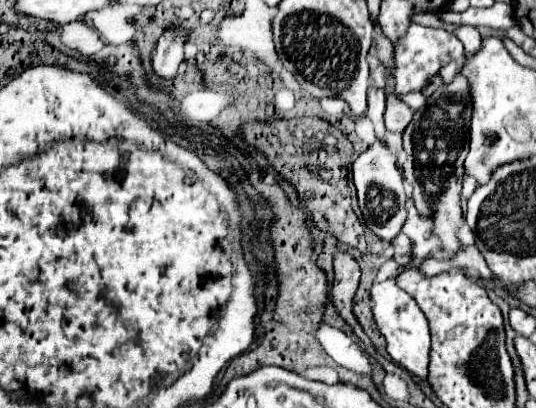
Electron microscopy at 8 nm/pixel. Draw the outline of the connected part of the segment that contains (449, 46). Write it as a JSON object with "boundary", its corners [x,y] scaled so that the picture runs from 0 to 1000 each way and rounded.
{"boundary":[[[765,59],[754,93],[735,103],[735,167],[728,167],[720,157],[694,167],[694,176],[690,176],[694,211],[709,216],[724,230],[720,196],[724,196],[724,186],[735,186],[735,235],[746,240],[761,225],[787,221],[799,206],[799,196],[806,186],[813,186],[813,152],[836,157],[840,147],[858,147],[862,137],[866,137],[866,113],[847,83],[840,83],[825,69],[799,69],[799,64],[784,64],[784,59]]]}

